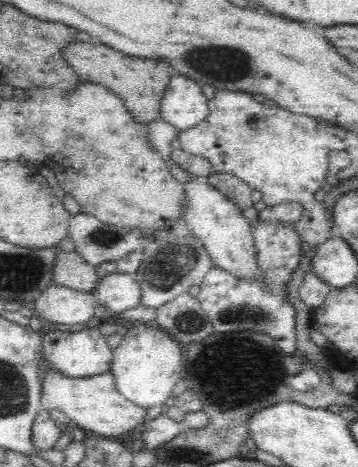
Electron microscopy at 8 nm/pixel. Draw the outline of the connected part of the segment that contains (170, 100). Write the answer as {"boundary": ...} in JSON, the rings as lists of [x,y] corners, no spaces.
{"boundary":[[[175,74],[161,97],[158,118],[181,133],[197,126],[207,115],[208,100],[197,81]]]}

